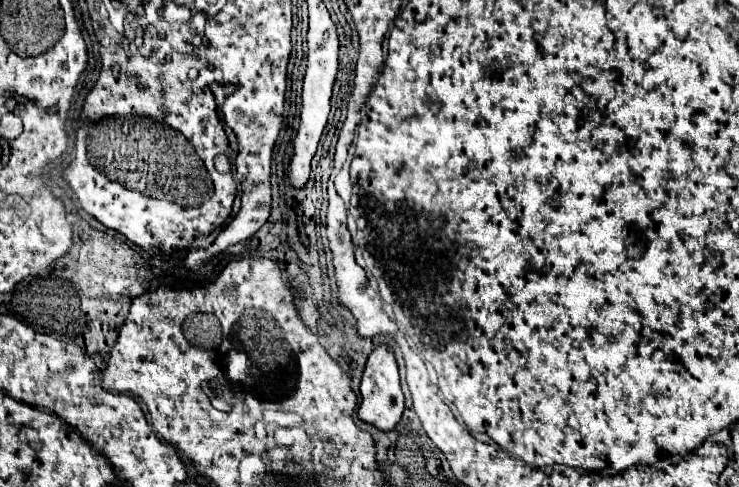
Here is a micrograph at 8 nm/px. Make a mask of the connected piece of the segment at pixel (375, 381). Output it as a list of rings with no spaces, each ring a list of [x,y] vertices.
[[[380,344],[372,350],[368,356],[362,384],[360,384],[360,394],[362,394],[362,404],[358,408],[360,420],[378,426],[380,430],[392,430],[396,428],[402,410],[404,410],[404,394],[400,390],[400,378],[398,378],[398,364],[394,358],[394,350],[390,344]]]

